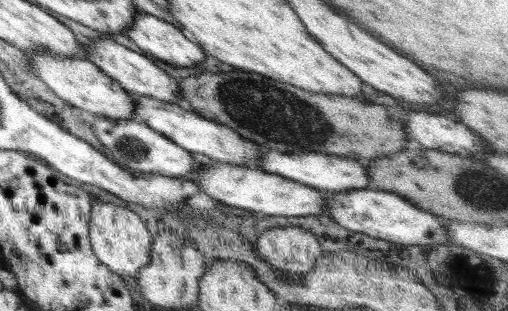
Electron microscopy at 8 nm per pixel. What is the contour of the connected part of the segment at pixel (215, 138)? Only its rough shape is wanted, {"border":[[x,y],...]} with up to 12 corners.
{"border":[[135,96],[129,120],[194,156],[249,168],[255,144],[191,109]]}

